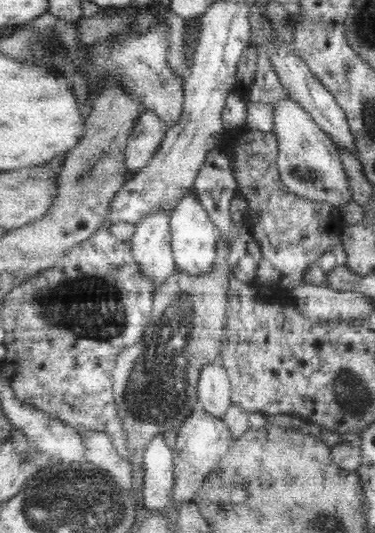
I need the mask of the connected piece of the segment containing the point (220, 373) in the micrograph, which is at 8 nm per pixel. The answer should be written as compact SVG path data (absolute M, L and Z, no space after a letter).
M208 362L202 366L197 383L198 402L212 417L222 419L232 406L231 383L227 369L219 363Z

